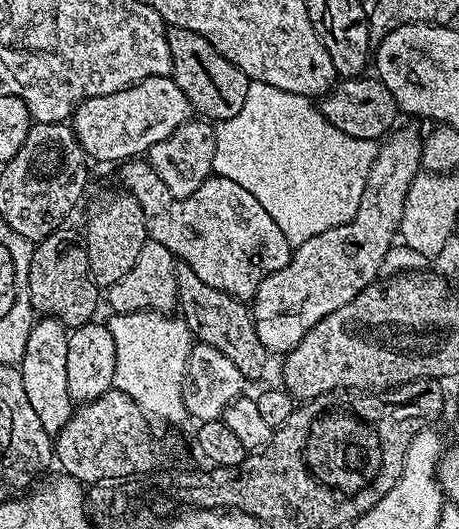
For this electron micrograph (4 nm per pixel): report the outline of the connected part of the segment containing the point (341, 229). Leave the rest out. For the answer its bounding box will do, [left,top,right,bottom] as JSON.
[251,129,423,355]

